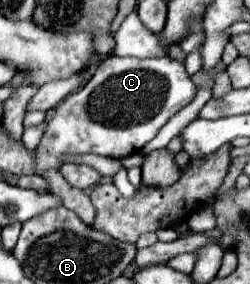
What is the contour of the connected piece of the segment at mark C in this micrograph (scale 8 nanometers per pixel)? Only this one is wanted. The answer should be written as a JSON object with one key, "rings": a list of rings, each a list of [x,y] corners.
{"rings":[[[108,56],[100,62],[96,74],[88,80],[84,88],[70,94],[64,102],[58,104],[54,120],[48,124],[46,134],[36,150],[36,168],[50,170],[60,168],[60,154],[100,154],[100,156],[128,156],[138,152],[144,144],[148,144],[158,130],[184,106],[188,106],[196,96],[196,86],[184,70],[184,64],[172,60],[168,56],[156,60],[136,60],[136,58],[120,58]]]}

